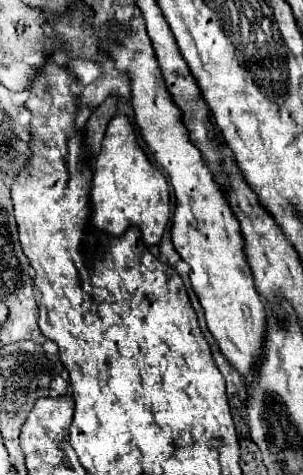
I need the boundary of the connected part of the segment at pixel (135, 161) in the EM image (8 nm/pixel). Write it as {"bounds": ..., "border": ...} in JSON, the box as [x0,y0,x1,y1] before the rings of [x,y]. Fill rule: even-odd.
{"bounds":[90,115,170,247],"border":[[[114,115],[106,127],[102,151],[94,161],[94,179],[90,191],[92,227],[110,235],[122,235],[128,227],[138,225],[148,247],[158,245],[170,219],[170,187],[162,171],[158,171],[138,145],[138,135],[130,117]]]}

